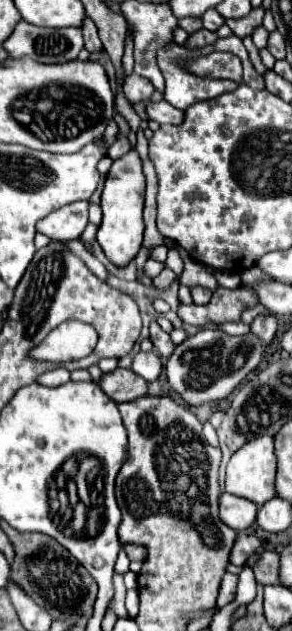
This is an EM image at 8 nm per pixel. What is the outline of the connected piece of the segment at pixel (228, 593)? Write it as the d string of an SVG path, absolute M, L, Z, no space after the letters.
M224 574L222 582L220 582L220 594L218 594L218 602L216 606L222 608L226 604L230 604L236 596L236 582L238 582L238 576L236 574Z

